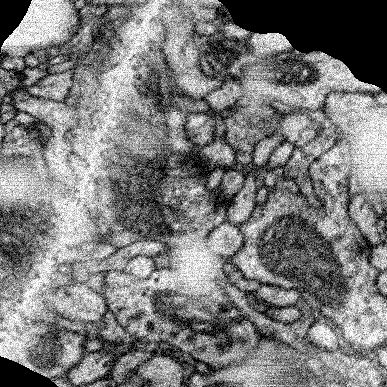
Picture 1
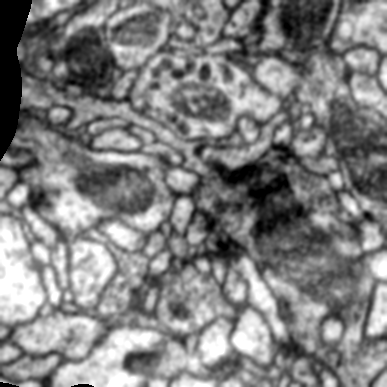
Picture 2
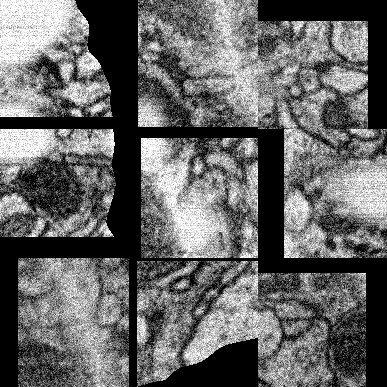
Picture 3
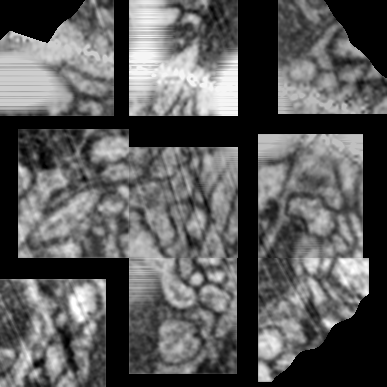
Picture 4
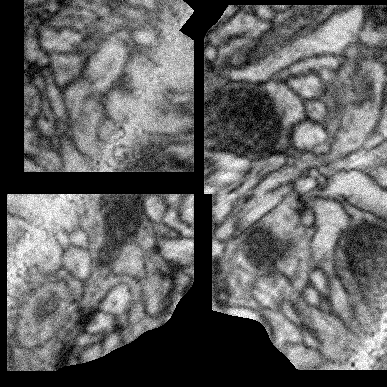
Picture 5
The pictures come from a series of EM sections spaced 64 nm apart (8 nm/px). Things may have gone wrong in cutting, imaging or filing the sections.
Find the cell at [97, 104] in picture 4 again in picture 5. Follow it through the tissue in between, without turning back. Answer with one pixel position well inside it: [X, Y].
[318, 112]

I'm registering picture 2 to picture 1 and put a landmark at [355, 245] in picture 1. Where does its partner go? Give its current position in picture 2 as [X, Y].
[48, 203]

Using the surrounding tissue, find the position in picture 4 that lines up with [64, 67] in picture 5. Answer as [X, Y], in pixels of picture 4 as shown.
[214, 165]

